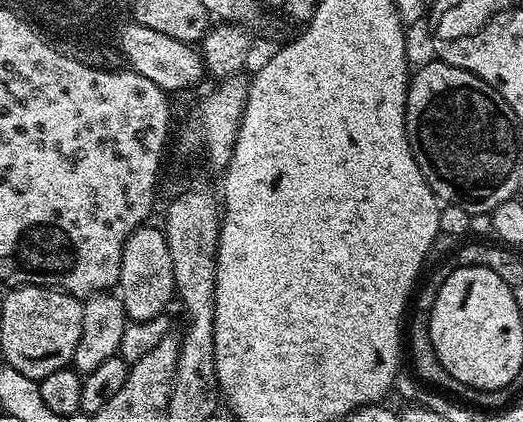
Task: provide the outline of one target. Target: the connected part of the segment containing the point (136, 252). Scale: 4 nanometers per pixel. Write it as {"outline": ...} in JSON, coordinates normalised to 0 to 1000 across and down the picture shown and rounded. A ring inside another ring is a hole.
{"outline":[[[287,538],[264,540],[245,564],[245,573],[237,573],[237,602],[229,621],[222,682],[249,758],[281,758],[312,746],[319,737],[325,709],[331,713],[337,701],[329,602],[321,592],[315,547],[308,538]]]}

